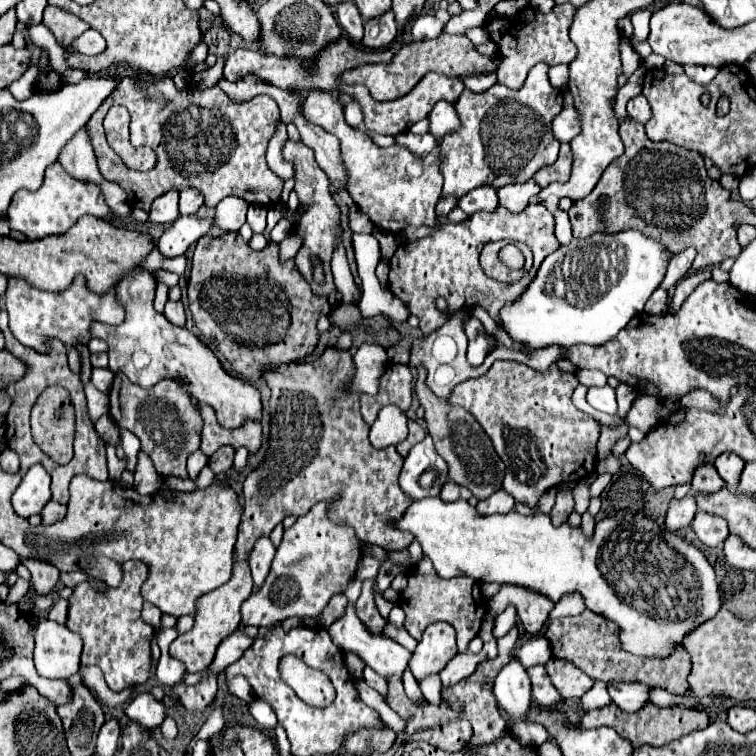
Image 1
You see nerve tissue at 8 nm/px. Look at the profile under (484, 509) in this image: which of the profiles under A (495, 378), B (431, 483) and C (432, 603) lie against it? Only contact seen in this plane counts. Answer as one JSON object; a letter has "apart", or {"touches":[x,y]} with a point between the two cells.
{"A":{"touches":[510,494]},"B":"apart","C":"apart"}

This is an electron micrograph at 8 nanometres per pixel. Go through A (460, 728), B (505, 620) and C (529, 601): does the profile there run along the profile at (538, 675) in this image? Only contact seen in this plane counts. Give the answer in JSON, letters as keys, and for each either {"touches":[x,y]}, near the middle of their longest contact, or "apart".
{"A":"apart","B":"apart","C":"apart"}

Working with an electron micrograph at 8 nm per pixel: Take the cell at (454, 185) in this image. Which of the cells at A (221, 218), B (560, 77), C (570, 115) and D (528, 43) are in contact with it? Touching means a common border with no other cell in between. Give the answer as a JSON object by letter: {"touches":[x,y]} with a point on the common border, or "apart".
{"A":"apart","B":{"touches":[550,81]},"C":{"touches":[555,117]},"D":{"touches":[525,79]}}

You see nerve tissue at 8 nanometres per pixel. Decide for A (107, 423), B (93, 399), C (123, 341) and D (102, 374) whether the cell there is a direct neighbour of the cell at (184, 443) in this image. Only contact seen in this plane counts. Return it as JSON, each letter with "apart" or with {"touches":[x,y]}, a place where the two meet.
{"A":{"touches":[113,420]},"B":{"touches":[109,402]},"C":{"touches":[159,381]},"D":{"touches":[112,383]}}

